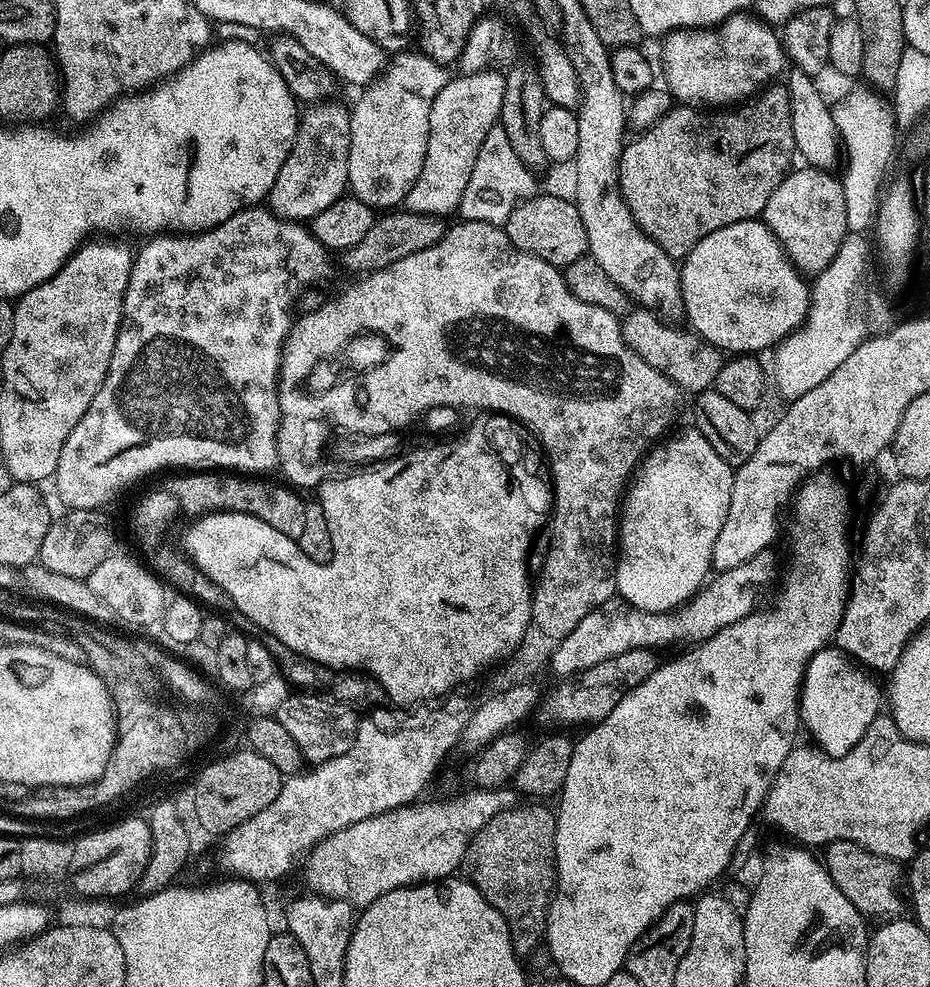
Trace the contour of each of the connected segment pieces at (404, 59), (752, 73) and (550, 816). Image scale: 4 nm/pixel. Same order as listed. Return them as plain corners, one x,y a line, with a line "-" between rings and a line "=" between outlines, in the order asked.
405,50
403,52
397,53
394,57
394,64
392,63
385,69
384,73
372,82
372,84
367,85
361,92
362,96
355,102
354,106
351,105
349,116
350,120
350,157
347,158
347,176
348,185
351,193
354,197
362,202
366,202
370,205
373,210
390,210
398,205
401,205
406,199
410,186
418,178
418,174
421,173
422,164
425,161
426,156
426,142
429,141
429,114
430,106
432,105
432,100
438,94
438,91
442,90
446,86
447,82
450,82
453,78
454,72
451,67
438,63
436,60
432,60
428,55
422,52
418,54
412,53
412,50
=
737,14
711,28
681,29
663,37
664,80
667,91
684,106
736,106
755,97
780,71
785,71
786,53
779,35
750,14
=
530,802
525,808
513,806
504,812
499,812
470,842
466,857
467,879
477,888
482,898
502,914
508,923
512,935
512,945
516,955
521,958
532,956
536,951
541,951
546,940
546,926
548,925
548,907
556,890
556,847
554,834
556,833
556,813
550,807
543,808
543,803

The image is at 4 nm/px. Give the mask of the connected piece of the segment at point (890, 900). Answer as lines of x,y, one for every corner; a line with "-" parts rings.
835,840
823,845
822,863
834,886
850,898
861,916
871,918
871,916
884,916
880,918
892,918
897,915
900,908
900,900
896,897
896,868
897,865
885,858
885,856
875,856
872,852
867,852
860,845
849,840

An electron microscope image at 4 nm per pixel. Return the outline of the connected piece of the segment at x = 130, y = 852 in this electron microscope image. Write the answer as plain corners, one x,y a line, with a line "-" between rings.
132,816
129,820
120,820
109,828
100,828
97,832
88,832
81,840
74,843
74,858
70,861
68,872
72,876
73,884
86,898
116,898
124,896
128,891
135,889
143,878
143,872
150,862
151,834
147,819

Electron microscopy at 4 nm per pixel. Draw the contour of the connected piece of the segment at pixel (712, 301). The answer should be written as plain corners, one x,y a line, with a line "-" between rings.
763,219
734,222
730,226
722,226
722,230
714,230
714,234
706,234
706,238
702,238
702,242
698,242
698,246
691,248
687,256
683,257
679,270
680,289
684,299
684,316
686,320
689,320
687,323
690,325
691,331
699,334
703,340
708,340
715,348
720,349
725,354
761,354
760,352
766,351
767,348
768,351
775,349
781,340
786,339
787,336
796,331
808,317
808,307
812,302
809,281
805,279
800,269
793,264
792,259
784,252
780,239
770,231

